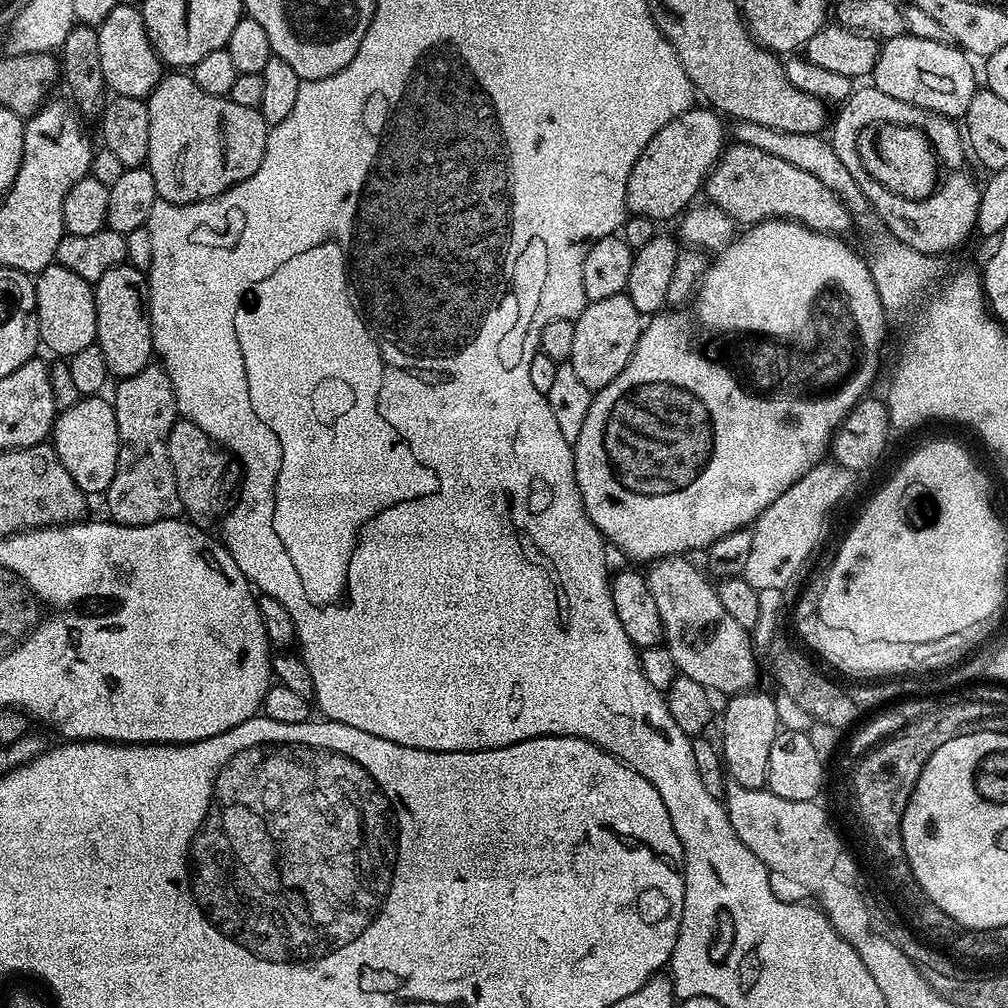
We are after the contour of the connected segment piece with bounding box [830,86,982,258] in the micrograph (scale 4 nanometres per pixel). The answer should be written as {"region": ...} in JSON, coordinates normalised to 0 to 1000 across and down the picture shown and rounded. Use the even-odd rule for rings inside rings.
{"region":[[[867,85],[861,87],[850,86],[841,98],[832,104],[833,112],[824,120],[825,135],[823,142],[827,153],[838,163],[839,169],[851,181],[851,188],[859,192],[863,204],[873,213],[880,230],[887,232],[899,244],[911,248],[915,252],[926,256],[932,255],[932,250],[944,250],[952,246],[968,227],[968,213],[972,203],[972,191],[974,189],[971,182],[967,183],[956,171],[944,171],[940,176],[932,180],[928,190],[914,198],[900,198],[875,185],[855,165],[855,157],[851,149],[851,141],[857,127],[863,127],[882,118],[881,111],[877,108],[879,97]]]}

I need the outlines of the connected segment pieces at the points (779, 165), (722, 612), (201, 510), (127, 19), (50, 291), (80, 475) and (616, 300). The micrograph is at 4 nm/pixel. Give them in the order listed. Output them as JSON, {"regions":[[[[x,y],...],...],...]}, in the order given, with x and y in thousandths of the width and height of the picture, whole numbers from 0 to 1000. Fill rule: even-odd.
{"regions":[[[[723,142],[698,180],[696,190],[731,223],[738,222],[734,224],[772,217],[788,218],[809,230],[822,232],[837,232],[840,226],[846,225],[841,206],[823,185],[815,185],[808,173],[784,165],[772,153],[760,153],[752,145]]],[[[661,552],[658,556],[650,557],[647,563],[641,567],[645,581],[645,589],[649,589],[649,598],[653,601],[653,610],[657,613],[659,622],[659,639],[665,645],[671,658],[674,670],[688,673],[697,683],[721,688],[741,687],[750,675],[750,647],[746,644],[743,624],[738,623],[712,597],[710,579],[697,566],[694,567],[686,560],[686,555],[679,552]]],[[[182,415],[176,416],[175,421],[169,427],[167,445],[169,446],[169,462],[173,462],[173,474],[177,478],[180,505],[185,509],[186,515],[195,520],[196,523],[203,526],[209,525],[211,523],[209,520],[215,519],[213,508],[214,503],[218,500],[218,479],[222,476],[222,456],[218,453],[219,445],[202,428],[196,423],[192,423],[192,419]]],[[[117,2],[95,28],[97,58],[101,62],[104,84],[114,94],[143,99],[153,89],[161,74],[161,61],[151,48],[143,25],[143,13],[131,4]],[[112,87],[112,88],[111,88]]],[[[55,260],[35,275],[36,311],[40,316],[41,342],[56,352],[66,355],[95,340],[95,291],[88,279],[77,276],[73,268]]],[[[102,392],[85,393],[73,403],[63,406],[52,423],[50,439],[56,445],[62,462],[69,466],[69,474],[77,478],[84,490],[106,489],[109,478],[113,478],[119,445],[117,419],[110,396]]],[[[622,289],[613,292],[605,292],[605,296],[593,296],[579,303],[577,312],[569,318],[569,347],[565,358],[574,378],[586,387],[594,387],[605,383],[613,371],[625,359],[625,355],[631,346],[631,340],[637,328],[637,312],[629,300],[625,300]]]]}

